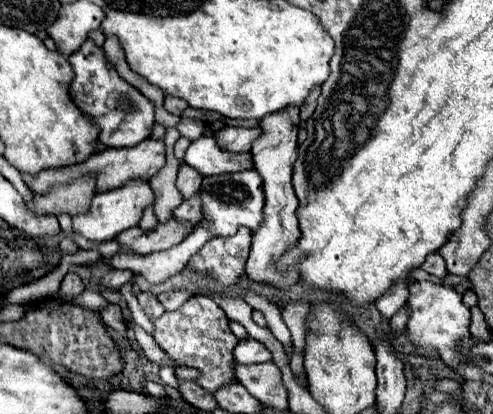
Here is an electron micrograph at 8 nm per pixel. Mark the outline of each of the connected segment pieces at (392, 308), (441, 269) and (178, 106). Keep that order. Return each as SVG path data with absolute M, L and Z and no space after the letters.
M396 281L388 293L377 299L375 305L383 319L389 320L406 304L409 297L408 287L404 281Z
M432 252L424 262L422 262L422 270L426 270L428 274L432 276L438 276L438 278L444 278L448 274L446 270L446 264L442 260L442 256L438 252Z
M164 96L164 108L166 108L170 114L180 116L180 114L188 108L188 104L186 104L184 100L180 100L180 98L174 98L174 96Z

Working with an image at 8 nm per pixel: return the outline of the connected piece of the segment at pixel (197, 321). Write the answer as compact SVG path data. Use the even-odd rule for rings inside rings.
M192 296L174 312L164 312L158 320L154 320L154 340L156 344L174 360L178 366L196 368L200 372L196 384L200 384L208 392L216 392L224 388L224 384L238 382L234 376L234 346L238 338L232 334L228 326L228 318L222 308L206 298L206 296Z

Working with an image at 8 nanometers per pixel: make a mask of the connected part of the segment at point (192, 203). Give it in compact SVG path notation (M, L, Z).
M196 192L190 198L184 198L184 202L174 210L174 216L178 220L198 224L202 220L202 196L200 196L200 192Z

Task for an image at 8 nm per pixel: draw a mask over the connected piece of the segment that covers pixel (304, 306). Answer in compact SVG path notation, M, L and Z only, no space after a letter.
M306 300L292 302L282 310L282 320L292 334L294 348L300 352L304 350L304 338L306 338L306 326L304 326L306 314L308 314L308 302Z

